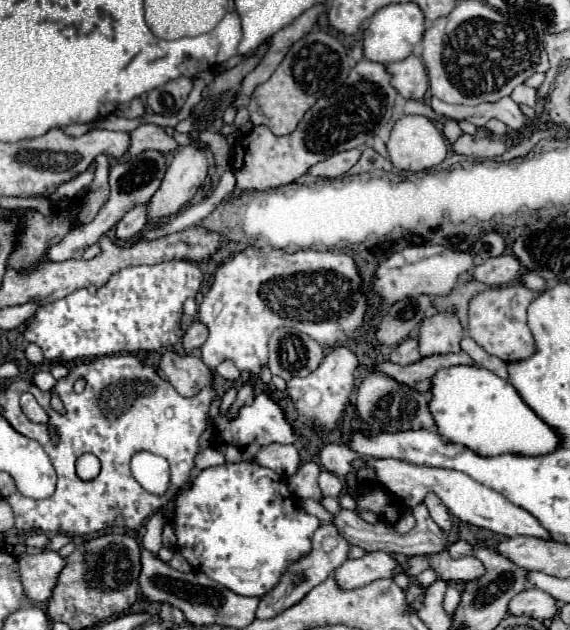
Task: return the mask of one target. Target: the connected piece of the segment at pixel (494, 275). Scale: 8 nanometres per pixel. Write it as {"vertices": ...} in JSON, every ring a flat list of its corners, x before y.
{"vertices":[[495,256,495,258,487,258,479,264,475,264,475,268,471,270,471,276,483,284,489,286,503,286,509,284,511,280,515,280,521,274,521,264,515,256]]}

